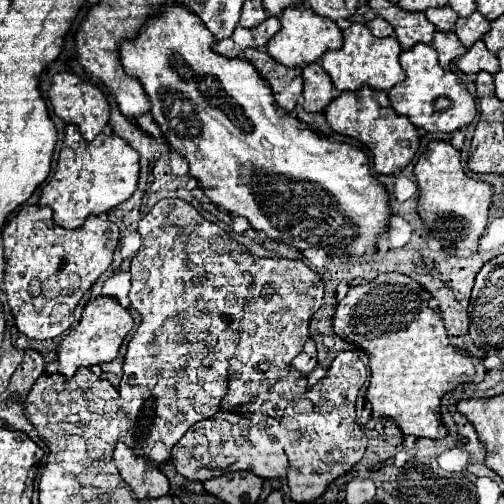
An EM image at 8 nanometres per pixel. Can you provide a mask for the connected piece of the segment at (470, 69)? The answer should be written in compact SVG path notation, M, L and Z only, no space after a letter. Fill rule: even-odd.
M478 40L460 60L456 60L456 66L464 74L478 74L480 70L494 74L500 70L498 58L492 52L488 52L488 48L484 46L482 40Z

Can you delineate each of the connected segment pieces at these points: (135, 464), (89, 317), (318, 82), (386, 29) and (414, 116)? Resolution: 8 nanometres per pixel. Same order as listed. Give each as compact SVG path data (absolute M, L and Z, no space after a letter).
M116 444L114 462L120 470L120 476L132 488L138 500L154 500L168 496L168 478L158 468L148 466L144 458L138 458L126 444Z
M100 296L96 300L90 300L82 312L80 322L70 330L70 334L60 342L58 346L58 372L64 376L72 376L80 366L94 366L112 362L118 356L120 344L126 338L126 334L132 328L132 316L130 312L120 306L116 298Z
M312 62L304 66L302 70L304 78L304 110L306 112L324 112L324 108L334 98L334 86L330 76L324 72L324 68L318 62Z
M374 18L374 20L370 20L370 22L368 22L368 28L370 28L370 32L372 32L374 36L378 36L378 38L394 36L394 28L392 28L386 20L382 20L382 18Z
M418 42L410 50L404 50L400 54L400 64L406 72L406 78L388 90L390 104L398 114L408 116L414 126L420 126L428 132L454 132L474 120L474 98L454 72L446 72L438 66L438 52L430 44Z

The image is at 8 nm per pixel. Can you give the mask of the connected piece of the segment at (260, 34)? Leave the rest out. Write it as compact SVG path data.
M270 16L264 22L260 22L254 28L242 28L236 26L234 34L226 40L216 42L214 50L218 54L224 54L228 58L238 58L246 48L262 48L268 44L268 40L280 30L280 18Z

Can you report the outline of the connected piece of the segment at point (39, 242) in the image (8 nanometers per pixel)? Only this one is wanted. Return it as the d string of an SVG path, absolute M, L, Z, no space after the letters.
M22 206L18 214L8 220L8 224L2 230L4 240L4 256L6 256L6 270L4 270L4 292L8 296L8 304L12 308L16 326L22 334L36 340L56 338L74 322L74 308L80 302L80 298L90 290L90 286L98 280L102 272L112 262L114 250L120 240L118 226L102 216L88 216L82 228L66 230L60 228L54 218L52 210L48 206Z

